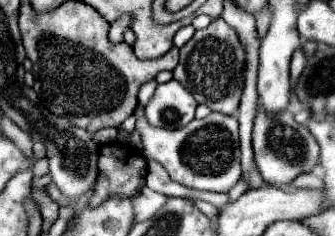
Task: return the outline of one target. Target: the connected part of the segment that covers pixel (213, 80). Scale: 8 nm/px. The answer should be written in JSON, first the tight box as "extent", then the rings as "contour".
{"extent":[173,17,247,115],"contour":[[[219,17],[209,27],[197,31],[191,41],[181,47],[181,59],[179,65],[173,69],[173,79],[177,79],[185,89],[189,89],[197,103],[207,105],[211,111],[237,115],[239,99],[245,85],[245,57],[247,51],[239,41],[237,31]]]}

